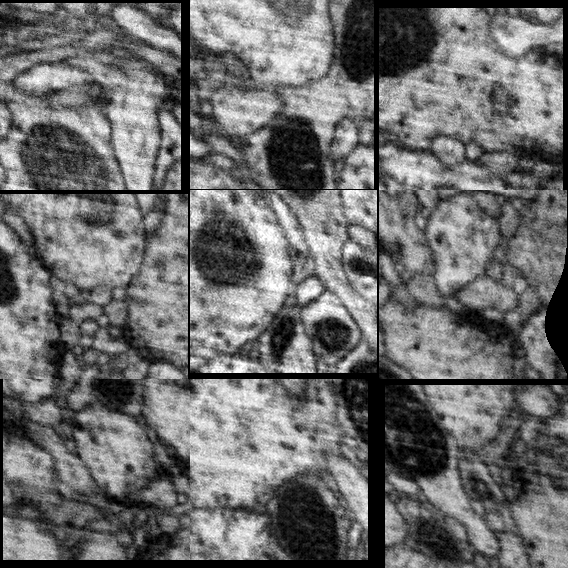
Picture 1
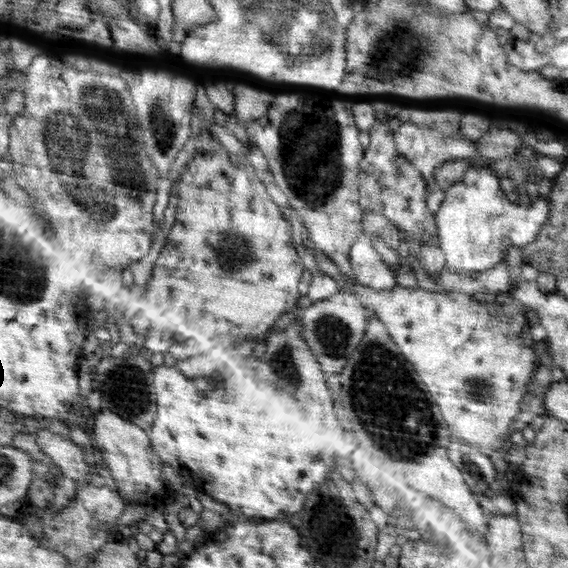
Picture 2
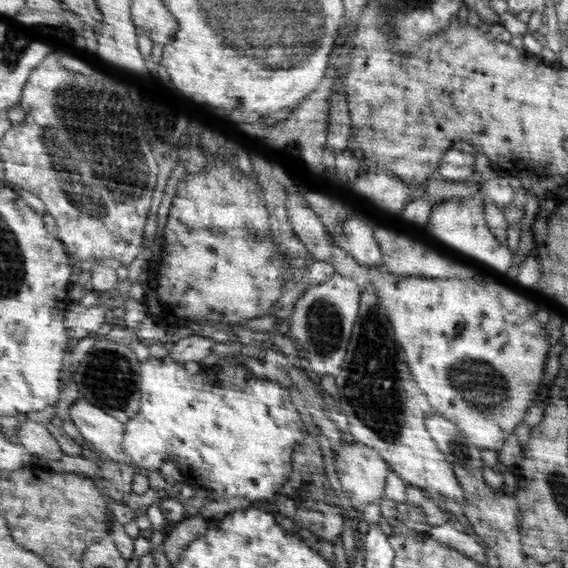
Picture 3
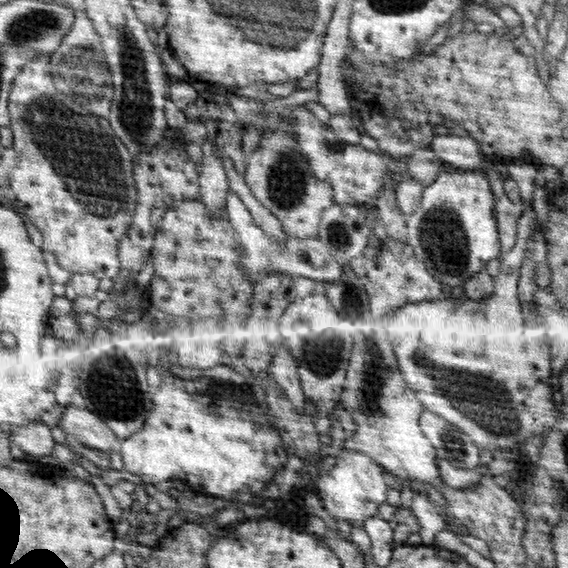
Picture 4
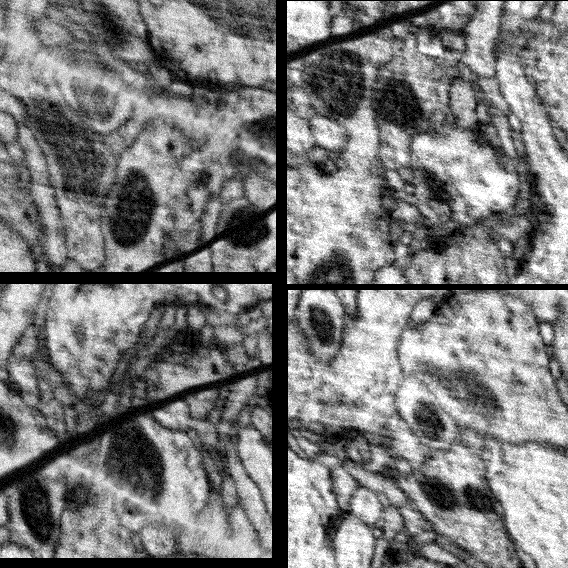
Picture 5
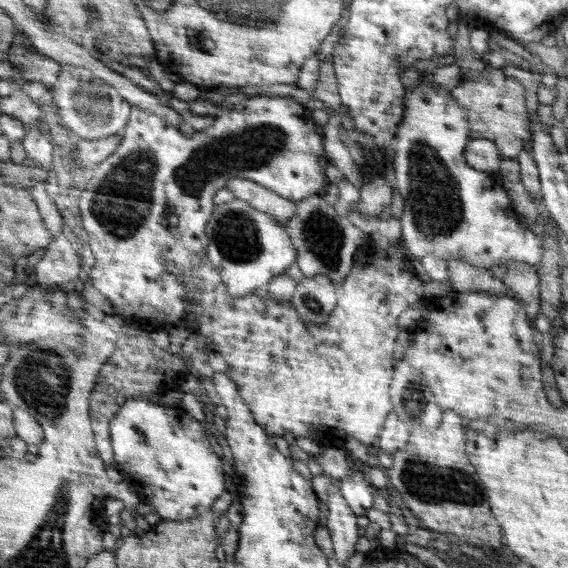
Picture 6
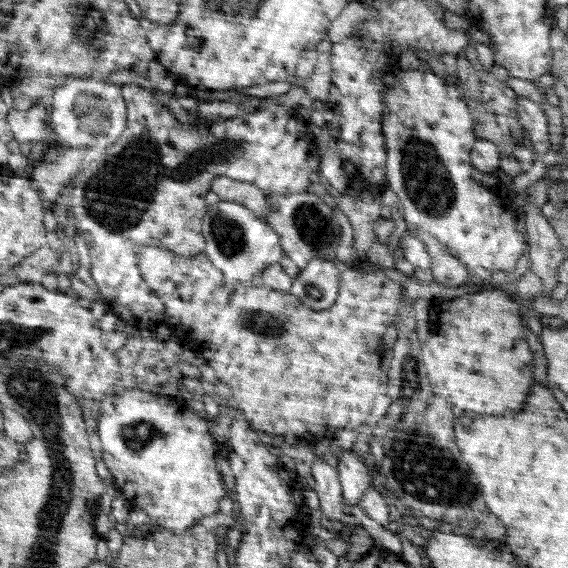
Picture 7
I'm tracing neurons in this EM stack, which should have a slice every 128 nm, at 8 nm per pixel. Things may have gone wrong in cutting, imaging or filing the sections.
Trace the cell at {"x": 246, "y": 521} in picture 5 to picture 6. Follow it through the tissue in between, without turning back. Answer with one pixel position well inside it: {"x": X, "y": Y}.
{"x": 452, "y": 211}

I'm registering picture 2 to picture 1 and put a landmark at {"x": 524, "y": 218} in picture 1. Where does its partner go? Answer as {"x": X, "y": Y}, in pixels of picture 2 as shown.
{"x": 540, "y": 200}

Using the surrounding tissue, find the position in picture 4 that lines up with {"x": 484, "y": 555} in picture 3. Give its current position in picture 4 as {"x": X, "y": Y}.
{"x": 489, "y": 558}

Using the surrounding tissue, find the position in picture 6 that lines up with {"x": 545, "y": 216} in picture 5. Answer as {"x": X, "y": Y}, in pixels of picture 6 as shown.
{"x": 256, "y": 501}

